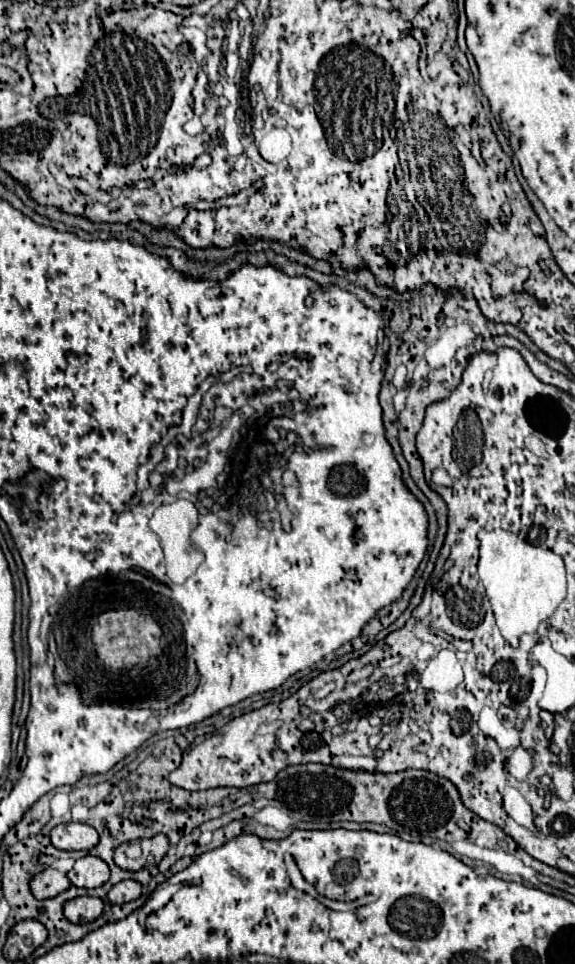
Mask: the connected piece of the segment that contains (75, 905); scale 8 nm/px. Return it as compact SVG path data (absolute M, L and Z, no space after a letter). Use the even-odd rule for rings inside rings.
M77 897L65 903L65 917L71 923L91 923L103 913L103 901L99 897Z

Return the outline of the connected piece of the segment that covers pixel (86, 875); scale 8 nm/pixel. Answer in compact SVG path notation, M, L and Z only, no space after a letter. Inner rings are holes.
M87 855L75 861L75 867L67 873L67 877L75 887L95 889L109 879L109 867L105 861L99 861L99 857Z

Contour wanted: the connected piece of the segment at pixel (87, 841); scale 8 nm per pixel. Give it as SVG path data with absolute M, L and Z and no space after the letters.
M63 823L51 831L51 843L63 851L91 851L99 843L99 835L85 823Z

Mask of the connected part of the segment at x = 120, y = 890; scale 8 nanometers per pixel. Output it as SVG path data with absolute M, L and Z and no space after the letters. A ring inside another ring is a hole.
M121 881L111 887L107 899L113 905L119 905L119 903L127 903L127 901L137 899L139 895L141 895L141 885L137 881Z

